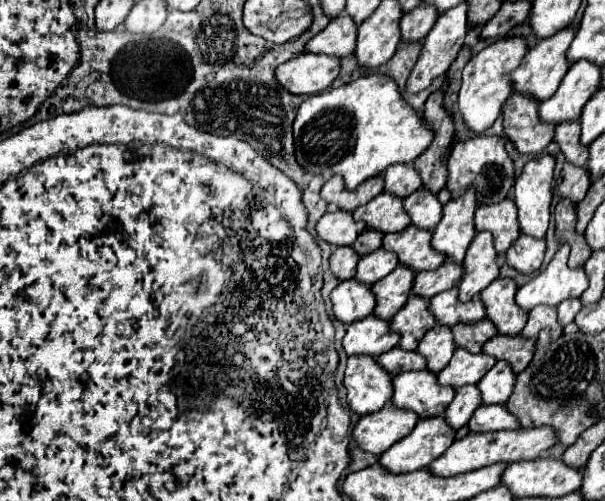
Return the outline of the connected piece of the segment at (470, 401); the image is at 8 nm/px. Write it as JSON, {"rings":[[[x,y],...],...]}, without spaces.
{"rings":[[[462,386],[460,390],[456,390],[454,400],[450,402],[450,406],[444,412],[446,424],[452,430],[466,426],[466,422],[472,418],[478,406],[480,406],[480,392],[476,390],[476,386]]]}

